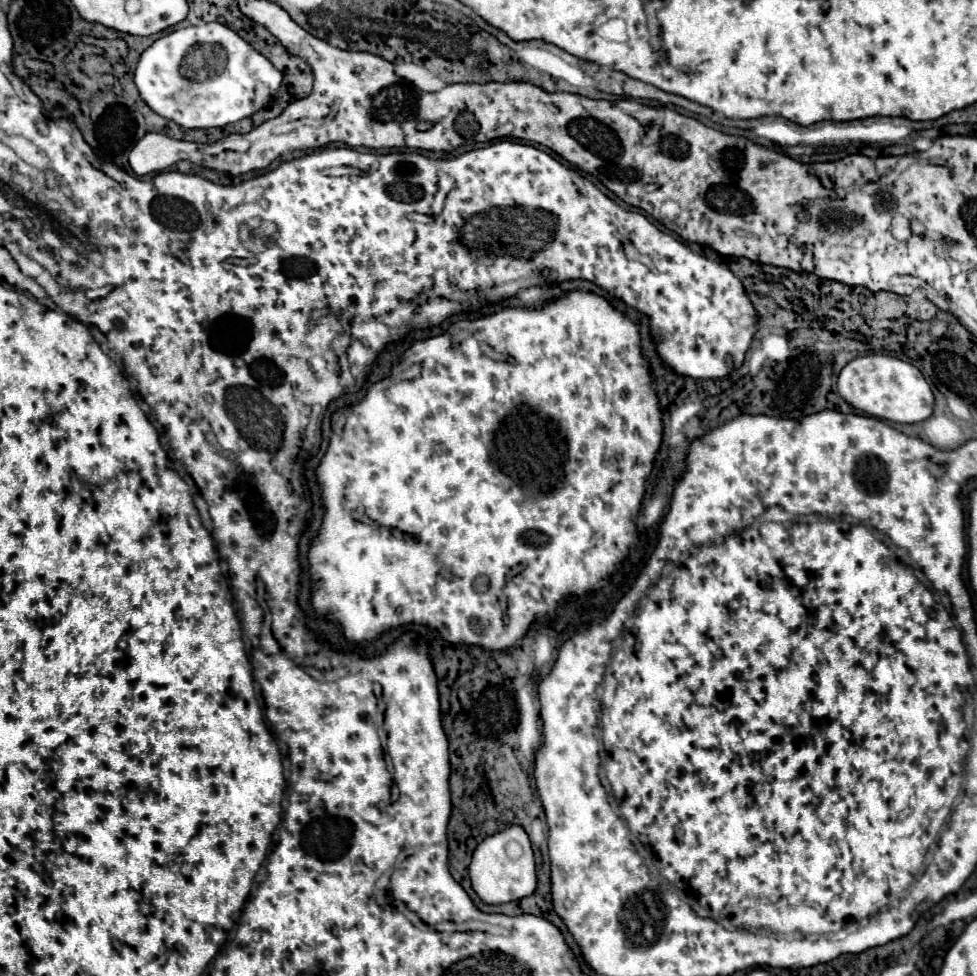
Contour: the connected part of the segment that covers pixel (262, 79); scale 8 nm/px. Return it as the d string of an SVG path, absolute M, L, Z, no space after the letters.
M207 22L199 26L177 28L155 40L139 58L139 64L135 68L135 86L153 112L177 122L183 128L221 128L249 118L257 110L265 108L281 86L281 72L225 24Z

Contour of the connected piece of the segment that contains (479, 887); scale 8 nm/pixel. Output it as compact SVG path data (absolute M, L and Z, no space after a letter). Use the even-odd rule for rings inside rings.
M511 824L505 830L499 830L497 834L491 834L483 842L479 842L477 850L473 852L473 860L469 864L469 876L471 876L473 890L487 904L505 904L531 896L537 888L537 876L535 876L531 842L523 826ZM511 842L513 842L513 850L509 852Z

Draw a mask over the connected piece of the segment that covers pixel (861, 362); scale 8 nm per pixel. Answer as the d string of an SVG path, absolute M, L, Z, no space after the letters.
M869 354L851 360L841 370L837 388L841 398L849 402L853 408L881 420L913 424L923 422L933 414L935 398L923 374L913 364L887 354Z

